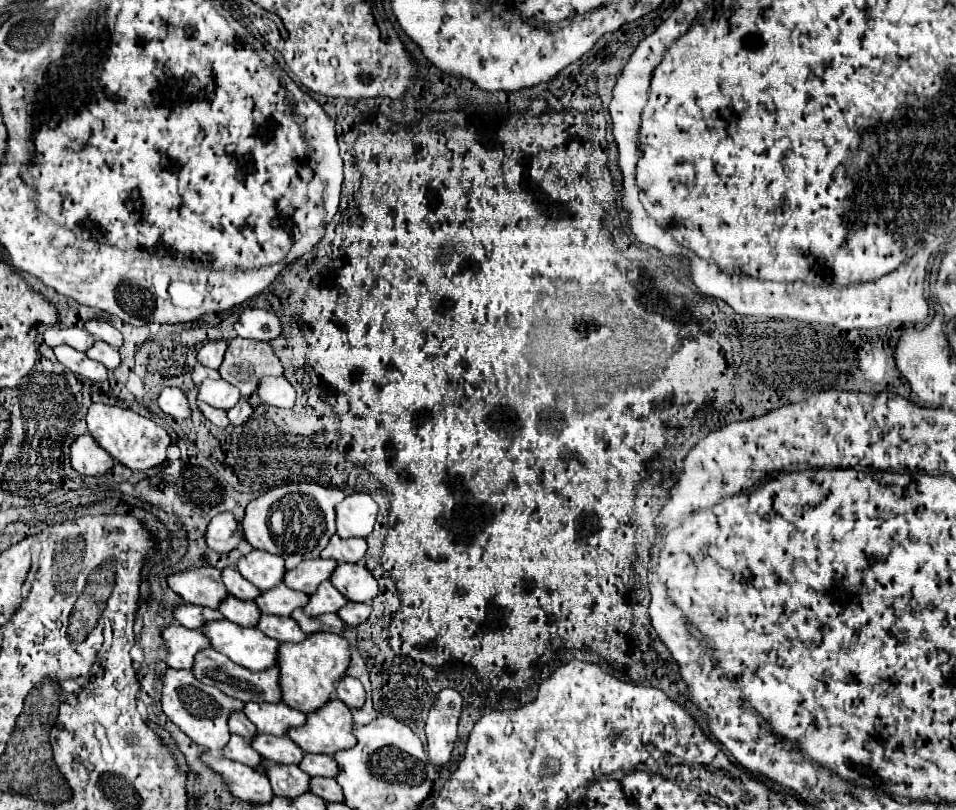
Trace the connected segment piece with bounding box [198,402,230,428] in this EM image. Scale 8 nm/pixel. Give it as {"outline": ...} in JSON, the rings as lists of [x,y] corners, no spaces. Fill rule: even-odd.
{"outline":[[[198,402],[198,406],[200,406],[202,414],[204,414],[212,424],[216,424],[216,426],[220,426],[220,428],[228,428],[228,426],[230,426],[228,416],[226,416],[224,410],[216,410],[214,406],[208,406],[208,404],[204,404],[204,402]]]}

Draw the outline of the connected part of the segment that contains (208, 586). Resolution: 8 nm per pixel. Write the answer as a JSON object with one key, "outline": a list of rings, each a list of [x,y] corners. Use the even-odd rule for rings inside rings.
{"outline":[[[212,566],[174,574],[168,578],[168,586],[176,594],[180,594],[184,602],[214,608],[214,610],[228,596],[228,590],[220,578],[220,570],[216,570]]]}

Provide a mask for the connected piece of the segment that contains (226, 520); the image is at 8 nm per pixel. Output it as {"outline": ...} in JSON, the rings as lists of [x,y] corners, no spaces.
{"outline":[[[220,512],[210,520],[206,530],[206,542],[212,550],[230,552],[238,546],[240,540],[242,540],[240,524],[236,522],[232,512]]]}

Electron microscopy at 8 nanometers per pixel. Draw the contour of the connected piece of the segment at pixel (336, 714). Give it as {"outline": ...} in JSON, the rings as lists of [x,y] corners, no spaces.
{"outline":[[[332,698],[326,706],[322,706],[322,710],[308,716],[306,726],[288,730],[288,736],[304,752],[334,756],[336,752],[348,750],[356,744],[352,728],[352,712],[344,706],[344,702]]]}

